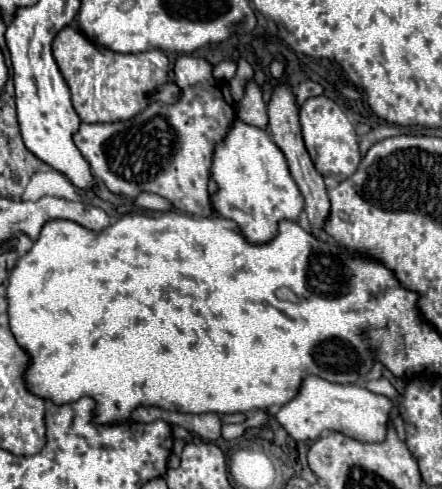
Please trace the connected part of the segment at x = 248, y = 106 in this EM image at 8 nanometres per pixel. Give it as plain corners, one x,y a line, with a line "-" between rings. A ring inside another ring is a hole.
248,82
244,98
238,102
238,118
250,126
266,128
268,126
268,114
266,104
262,100
262,92
256,86
256,82

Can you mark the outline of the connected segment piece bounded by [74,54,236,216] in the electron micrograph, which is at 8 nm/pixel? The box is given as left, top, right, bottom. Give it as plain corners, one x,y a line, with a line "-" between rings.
178,56
176,68
176,82
184,90
180,100
172,106
156,106
150,102
138,116
128,122
114,122
114,124
86,124
82,122
78,132
74,134
74,144
88,160
94,176
102,180
112,192
124,194
128,198
136,198
140,192
154,192
168,198
174,208
194,214
194,216
214,216
210,196
208,196
208,180
210,180
210,166
214,148
218,142
224,140
228,130
236,120
236,102
230,96
228,84
216,80
212,76
212,64
204,58
194,56

